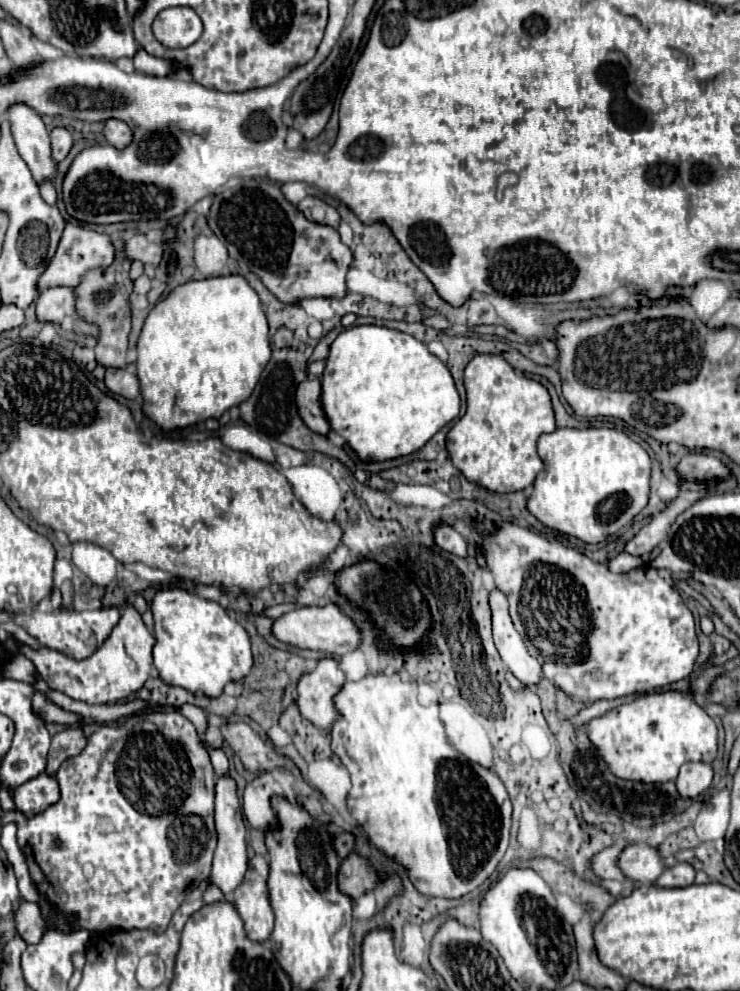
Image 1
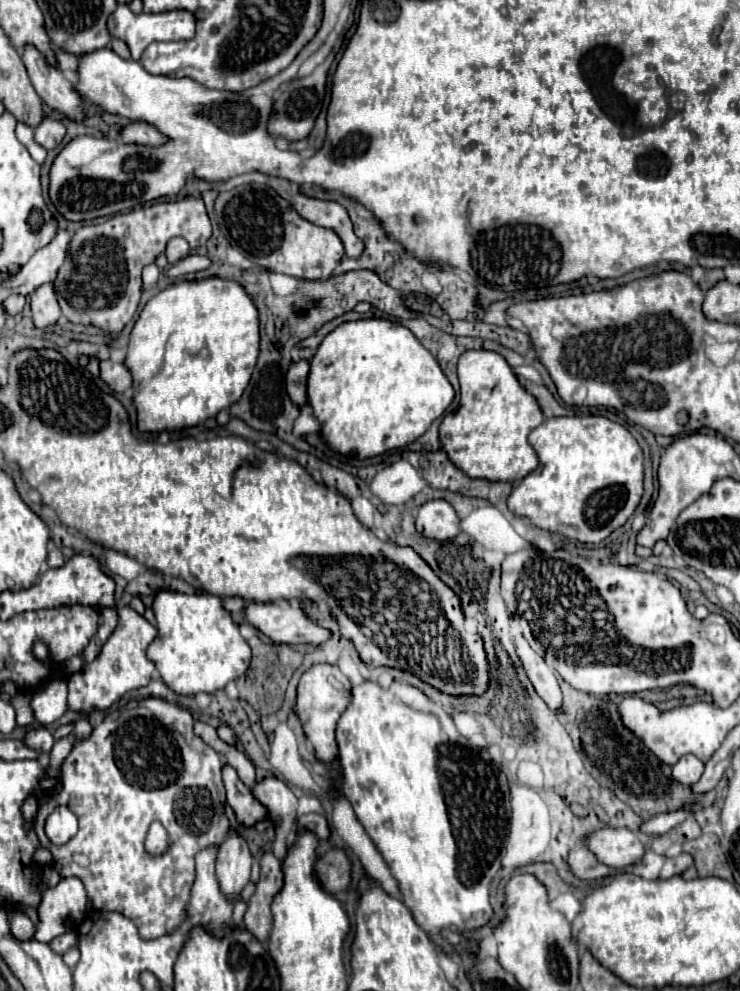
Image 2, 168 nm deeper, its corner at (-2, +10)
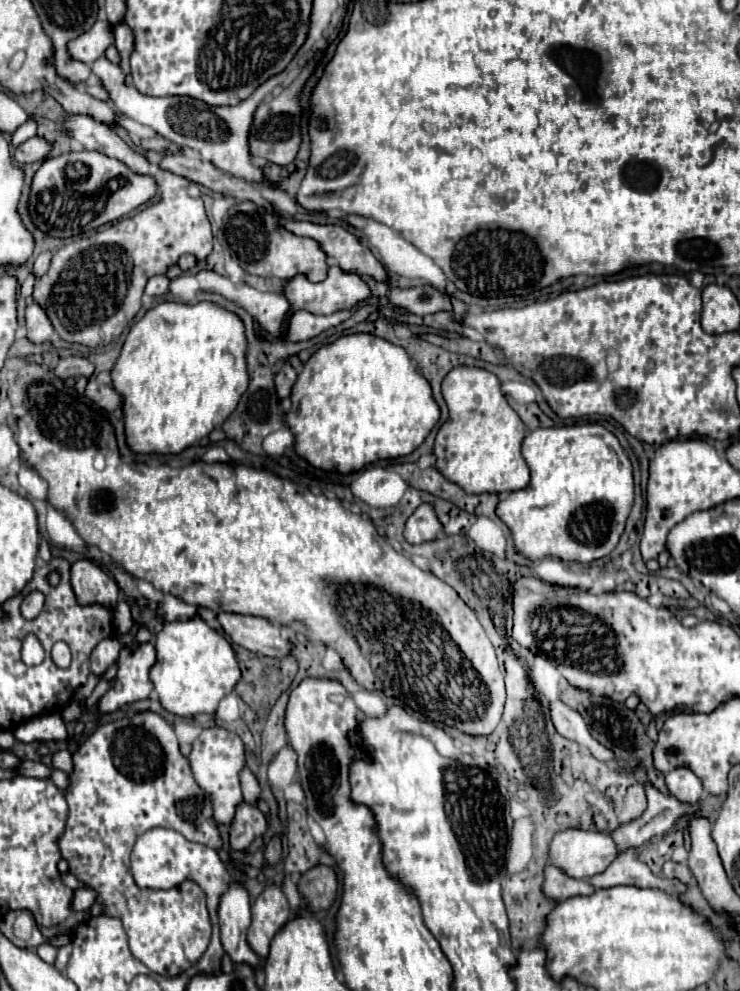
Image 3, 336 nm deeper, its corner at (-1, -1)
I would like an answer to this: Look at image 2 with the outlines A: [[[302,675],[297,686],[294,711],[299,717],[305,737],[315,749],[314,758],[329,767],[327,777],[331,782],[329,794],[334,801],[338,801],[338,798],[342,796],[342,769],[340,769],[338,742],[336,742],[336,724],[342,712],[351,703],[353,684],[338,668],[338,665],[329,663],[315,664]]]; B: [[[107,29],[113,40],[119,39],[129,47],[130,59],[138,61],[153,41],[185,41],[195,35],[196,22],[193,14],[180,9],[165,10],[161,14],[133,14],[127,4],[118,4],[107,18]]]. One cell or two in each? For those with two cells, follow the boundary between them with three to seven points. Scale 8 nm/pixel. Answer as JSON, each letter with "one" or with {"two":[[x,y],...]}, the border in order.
{"A":"one","B":"one"}

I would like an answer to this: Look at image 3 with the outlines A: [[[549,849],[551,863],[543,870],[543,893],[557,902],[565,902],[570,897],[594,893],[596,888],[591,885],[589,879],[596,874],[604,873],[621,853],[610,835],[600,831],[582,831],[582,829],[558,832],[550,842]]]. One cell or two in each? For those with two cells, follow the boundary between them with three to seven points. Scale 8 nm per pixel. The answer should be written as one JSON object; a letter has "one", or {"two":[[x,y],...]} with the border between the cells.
{"A":{"two":[[550,863],[559,866],[570,876],[588,880]]}}

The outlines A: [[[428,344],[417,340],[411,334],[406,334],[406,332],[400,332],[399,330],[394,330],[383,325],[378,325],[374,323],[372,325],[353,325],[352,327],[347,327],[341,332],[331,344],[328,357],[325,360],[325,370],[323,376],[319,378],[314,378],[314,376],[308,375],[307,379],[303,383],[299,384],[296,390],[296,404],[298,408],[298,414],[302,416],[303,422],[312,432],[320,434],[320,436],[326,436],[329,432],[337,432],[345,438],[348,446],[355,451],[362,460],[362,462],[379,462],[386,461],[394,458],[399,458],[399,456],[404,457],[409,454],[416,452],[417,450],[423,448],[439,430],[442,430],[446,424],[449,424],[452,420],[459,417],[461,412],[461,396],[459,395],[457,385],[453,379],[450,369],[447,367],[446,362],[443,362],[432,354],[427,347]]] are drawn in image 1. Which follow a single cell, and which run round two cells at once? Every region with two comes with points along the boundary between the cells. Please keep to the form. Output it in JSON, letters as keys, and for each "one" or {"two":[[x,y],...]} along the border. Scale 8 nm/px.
{"A":{"two":[[320,379],[320,401],[331,431]]}}

